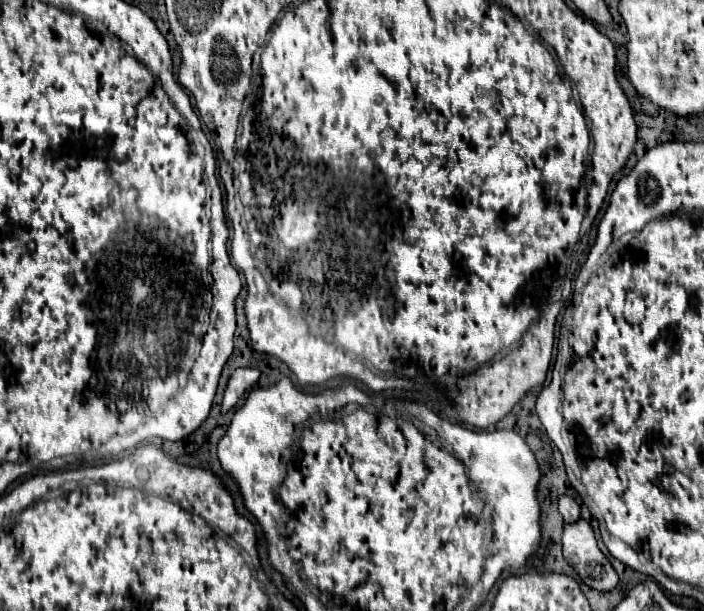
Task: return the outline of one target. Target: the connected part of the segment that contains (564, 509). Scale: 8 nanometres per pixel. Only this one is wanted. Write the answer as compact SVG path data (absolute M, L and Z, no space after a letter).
M562 496L560 498L560 514L564 516L564 522L576 522L580 518L580 506L576 504L574 498L570 496Z

